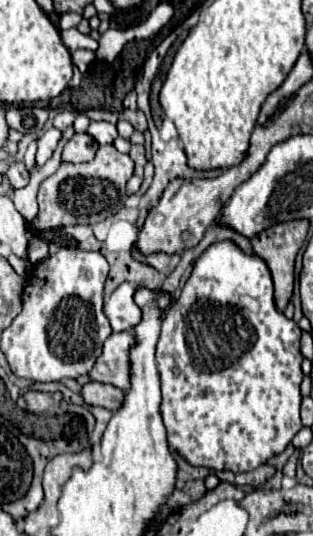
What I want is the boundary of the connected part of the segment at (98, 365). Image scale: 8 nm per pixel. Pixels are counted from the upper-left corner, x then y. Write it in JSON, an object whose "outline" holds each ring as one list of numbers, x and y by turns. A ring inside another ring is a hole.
{"outline":[[131,331,111,333,105,343,103,351,97,357,93,369,87,373,91,381,111,383,123,391,129,389,129,347,133,345]]}

